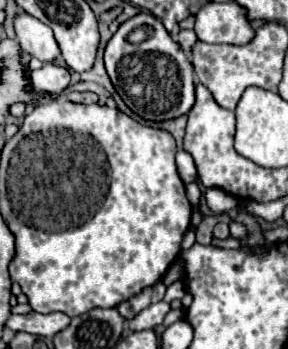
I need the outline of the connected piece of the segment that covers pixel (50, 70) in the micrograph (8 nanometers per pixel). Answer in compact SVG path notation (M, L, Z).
M44 63L40 69L32 71L32 83L40 91L60 93L70 85L70 71L54 63Z

